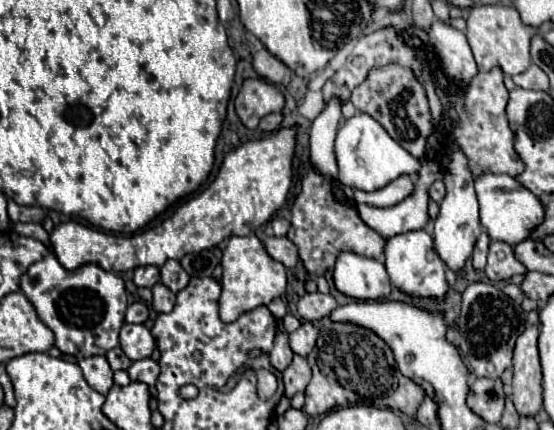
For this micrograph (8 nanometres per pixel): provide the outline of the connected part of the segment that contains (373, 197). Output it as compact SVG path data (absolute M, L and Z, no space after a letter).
M401 175L399 179L391 181L389 185L377 189L377 191L361 191L361 189L353 189L353 199L357 203L367 203L367 205L373 205L373 207L393 207L397 203L401 203L405 197L413 195L413 181L411 181L409 175Z

